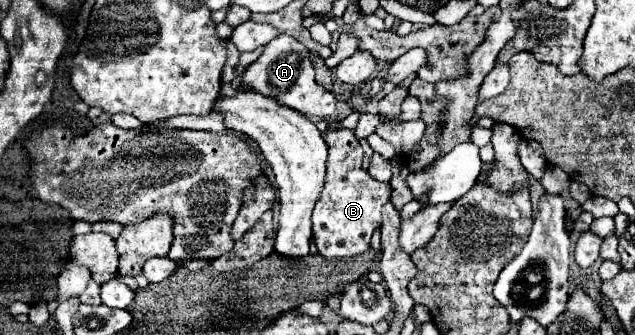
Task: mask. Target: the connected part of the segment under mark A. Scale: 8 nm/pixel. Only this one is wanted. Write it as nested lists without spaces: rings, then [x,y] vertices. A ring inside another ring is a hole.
[[[291,36],[271,40],[263,54],[241,74],[241,84],[253,92],[261,92],[263,96],[273,96],[273,100],[281,100],[281,104],[289,104],[289,108],[297,108],[297,112],[303,116],[319,116],[321,120],[329,122],[335,114],[335,96],[315,84],[309,50]]]

